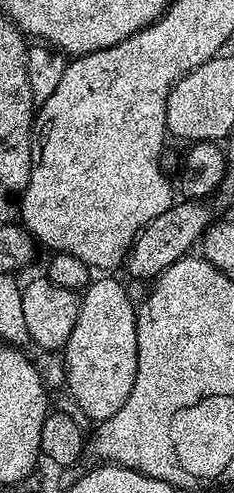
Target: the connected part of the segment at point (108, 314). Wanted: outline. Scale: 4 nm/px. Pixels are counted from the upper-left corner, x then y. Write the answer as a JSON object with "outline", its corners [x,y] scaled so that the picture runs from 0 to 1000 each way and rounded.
{"outline":[[[453,556],[440,568],[419,564],[389,566],[385,574],[368,578],[359,590],[342,600],[342,629],[325,645],[325,661],[308,661],[308,677],[291,686],[274,708],[282,720],[282,779],[299,785],[295,801],[308,805],[312,817],[346,832],[355,846],[376,854],[432,856],[479,848],[479,840],[496,840],[496,832],[513,832],[513,824],[530,824],[530,815],[547,815],[547,799],[564,799],[564,783],[581,775],[581,742],[590,740],[590,680],[581,677],[581,661],[590,659],[590,635],[581,631],[581,617],[556,611],[556,600],[538,594],[538,584],[504,568],[483,568],[483,558]]]}

